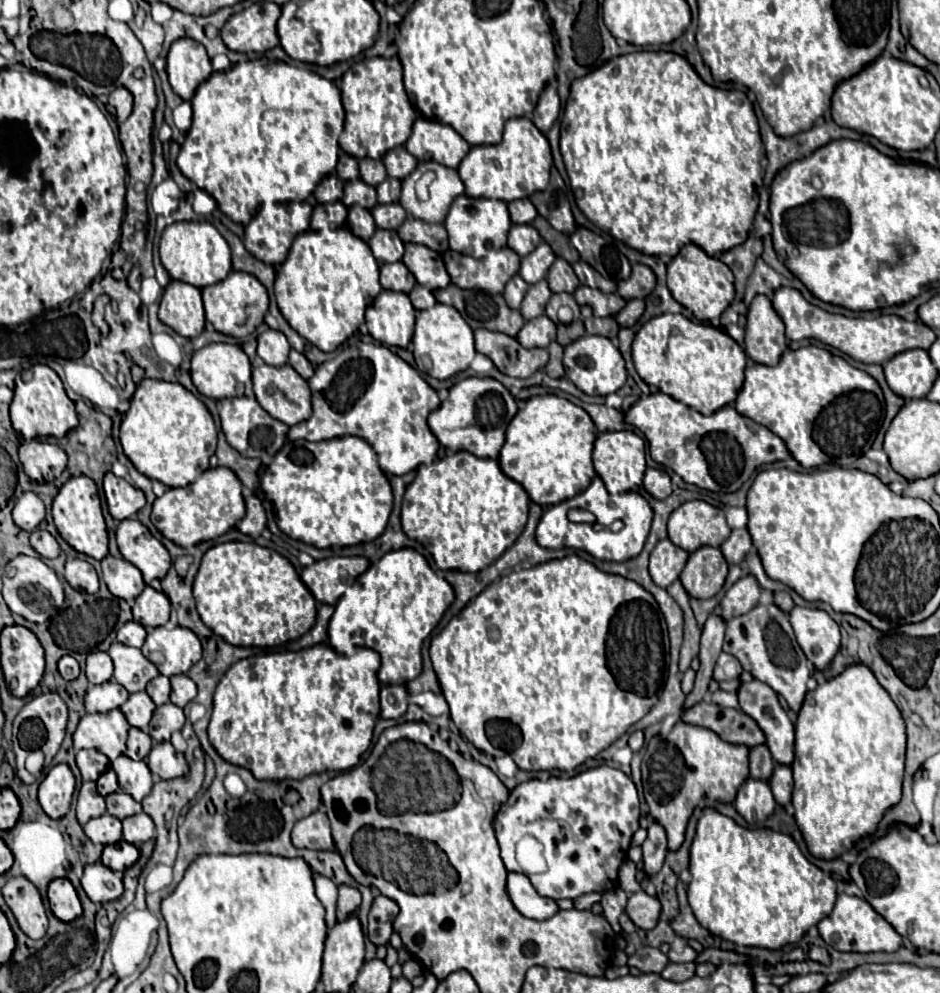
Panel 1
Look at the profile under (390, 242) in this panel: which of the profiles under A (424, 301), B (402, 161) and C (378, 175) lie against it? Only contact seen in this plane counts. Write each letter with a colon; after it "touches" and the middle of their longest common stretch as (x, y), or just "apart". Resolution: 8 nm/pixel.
A: apart
B: apart
C: apart

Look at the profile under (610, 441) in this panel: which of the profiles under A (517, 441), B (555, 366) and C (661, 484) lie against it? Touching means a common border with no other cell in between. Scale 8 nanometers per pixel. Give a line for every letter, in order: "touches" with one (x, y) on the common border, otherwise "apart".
A: touches (591, 454)
B: apart
C: touches (643, 477)

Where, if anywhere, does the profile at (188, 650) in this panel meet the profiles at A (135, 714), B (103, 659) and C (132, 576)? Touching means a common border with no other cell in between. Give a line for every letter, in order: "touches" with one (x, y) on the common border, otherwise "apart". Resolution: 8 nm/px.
A: apart
B: apart
C: apart

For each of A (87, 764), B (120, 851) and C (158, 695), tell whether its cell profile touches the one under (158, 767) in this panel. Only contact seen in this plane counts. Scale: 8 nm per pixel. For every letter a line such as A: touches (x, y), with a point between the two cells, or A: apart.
A: apart
B: apart
C: apart

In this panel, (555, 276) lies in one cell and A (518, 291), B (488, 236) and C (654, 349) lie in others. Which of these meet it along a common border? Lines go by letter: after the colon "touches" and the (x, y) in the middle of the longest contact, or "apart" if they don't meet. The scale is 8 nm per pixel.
A: apart
B: apart
C: apart

